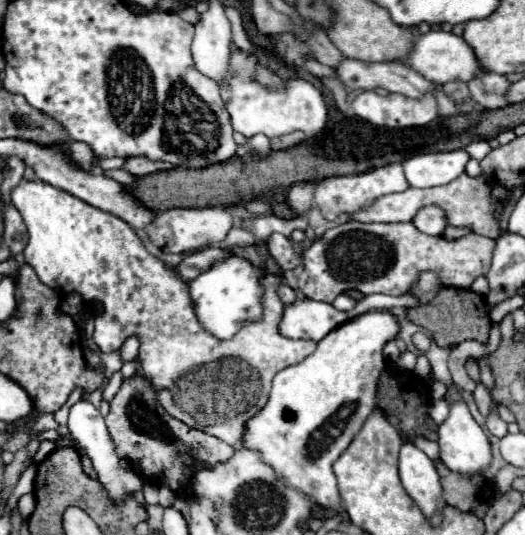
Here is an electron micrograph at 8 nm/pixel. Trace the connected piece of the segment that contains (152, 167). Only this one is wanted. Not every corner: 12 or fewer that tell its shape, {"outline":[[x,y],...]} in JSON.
{"outline":[[129,158],[125,170],[135,176],[171,170],[171,162]]}

